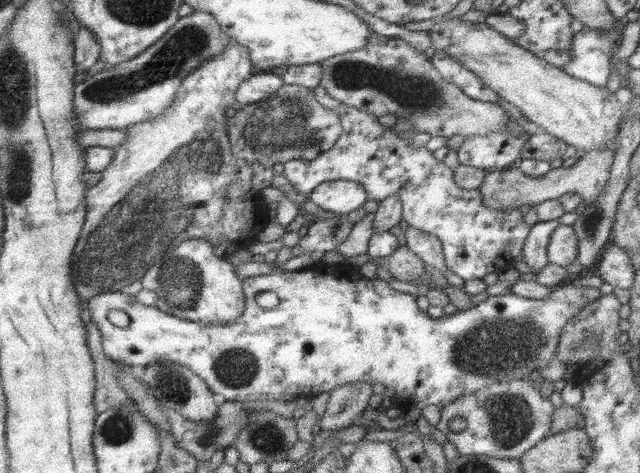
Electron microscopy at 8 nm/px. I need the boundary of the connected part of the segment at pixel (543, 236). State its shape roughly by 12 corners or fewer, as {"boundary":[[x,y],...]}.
{"boundary":[[558,219],[531,226],[522,252],[525,270],[549,264],[550,236]]}

